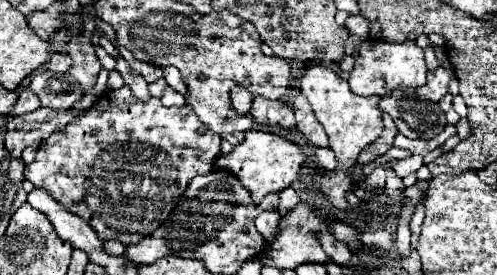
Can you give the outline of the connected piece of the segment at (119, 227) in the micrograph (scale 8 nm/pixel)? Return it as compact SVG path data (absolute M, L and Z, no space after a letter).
M124 85L100 95L80 117L42 141L36 159L26 167L24 177L32 181L34 187L40 185L48 189L54 199L80 215L102 241L116 239L128 247L140 243L140 239L152 235L152 231L160 227L182 197L190 179L210 173L218 155L220 135L204 127L204 123L196 119L192 107L164 107L158 99L142 103L132 95L130 87Z

